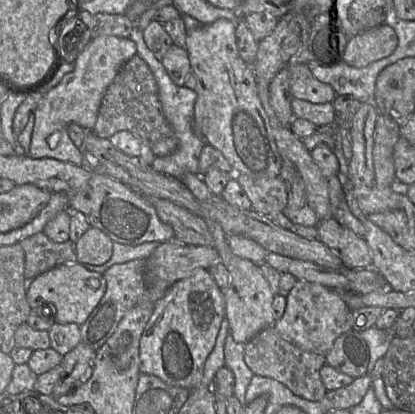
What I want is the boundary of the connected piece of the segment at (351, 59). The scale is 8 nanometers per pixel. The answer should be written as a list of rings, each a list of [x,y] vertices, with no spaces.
[[[387,24],[367,29],[352,37],[342,60],[348,65],[361,68],[390,56],[396,50],[399,38]]]

